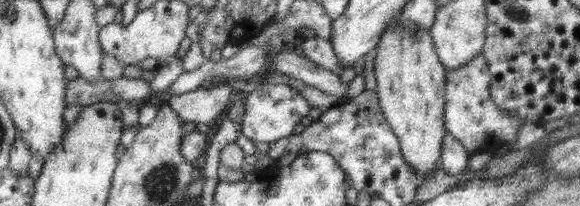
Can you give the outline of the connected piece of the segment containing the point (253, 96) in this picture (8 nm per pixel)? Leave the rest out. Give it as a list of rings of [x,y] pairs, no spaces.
[[[268,84],[255,87],[246,96],[241,118],[241,133],[252,142],[272,143],[287,138],[299,130],[299,122],[311,112],[311,104],[303,94],[287,84]]]

